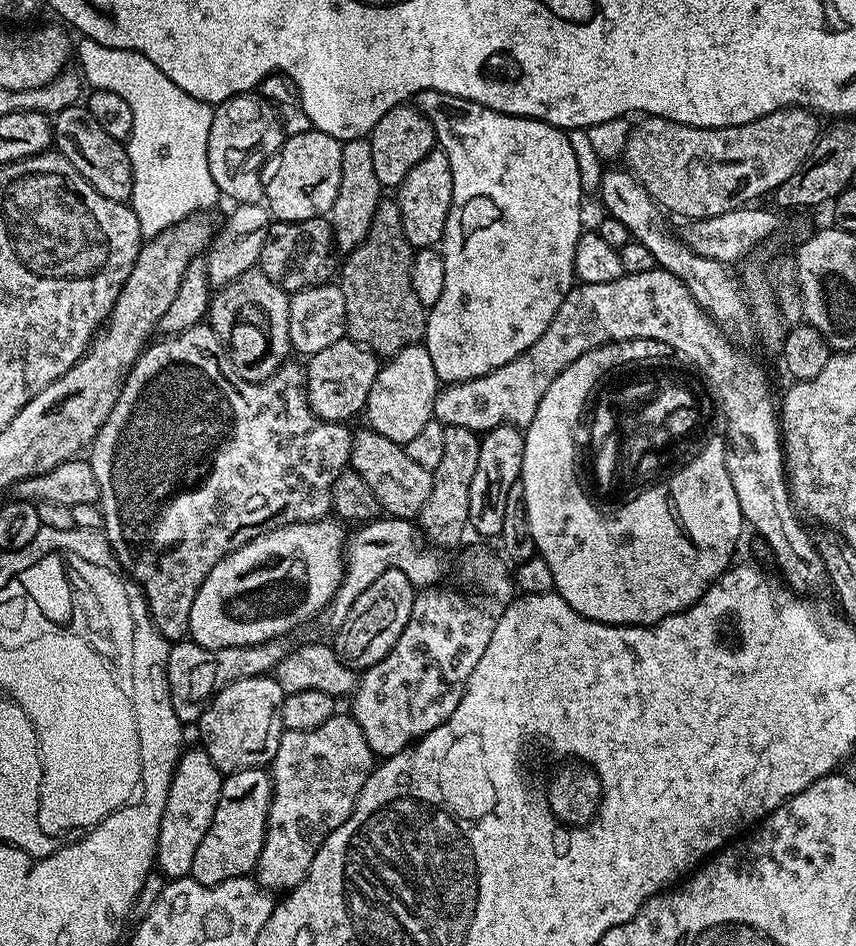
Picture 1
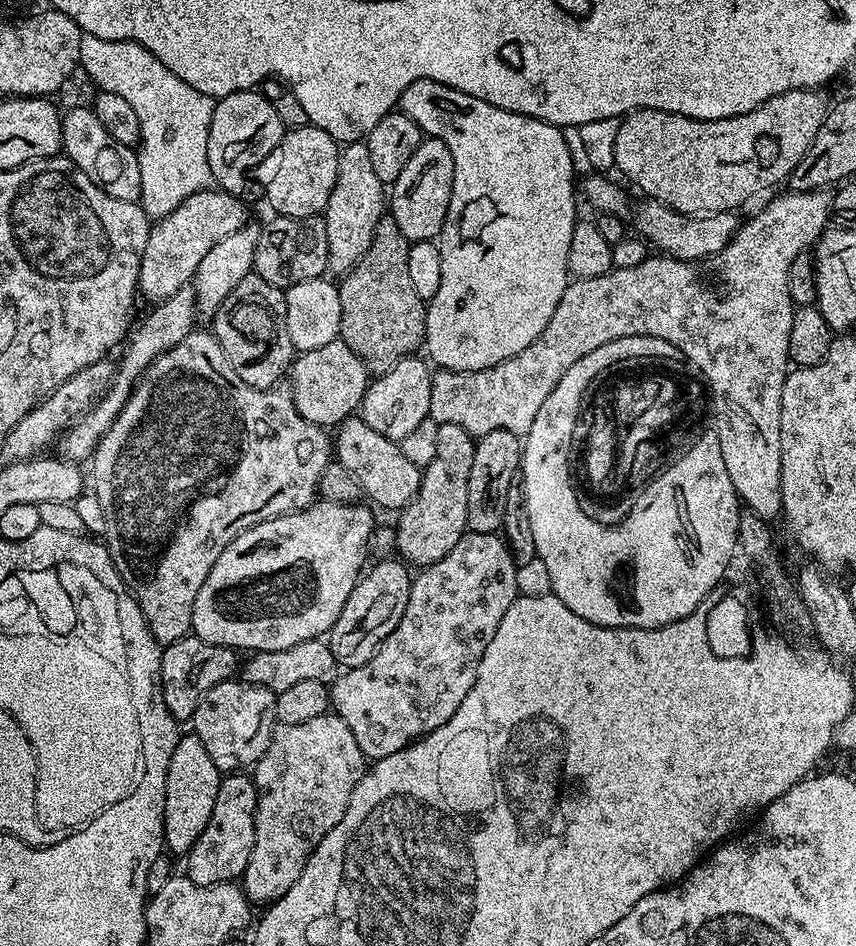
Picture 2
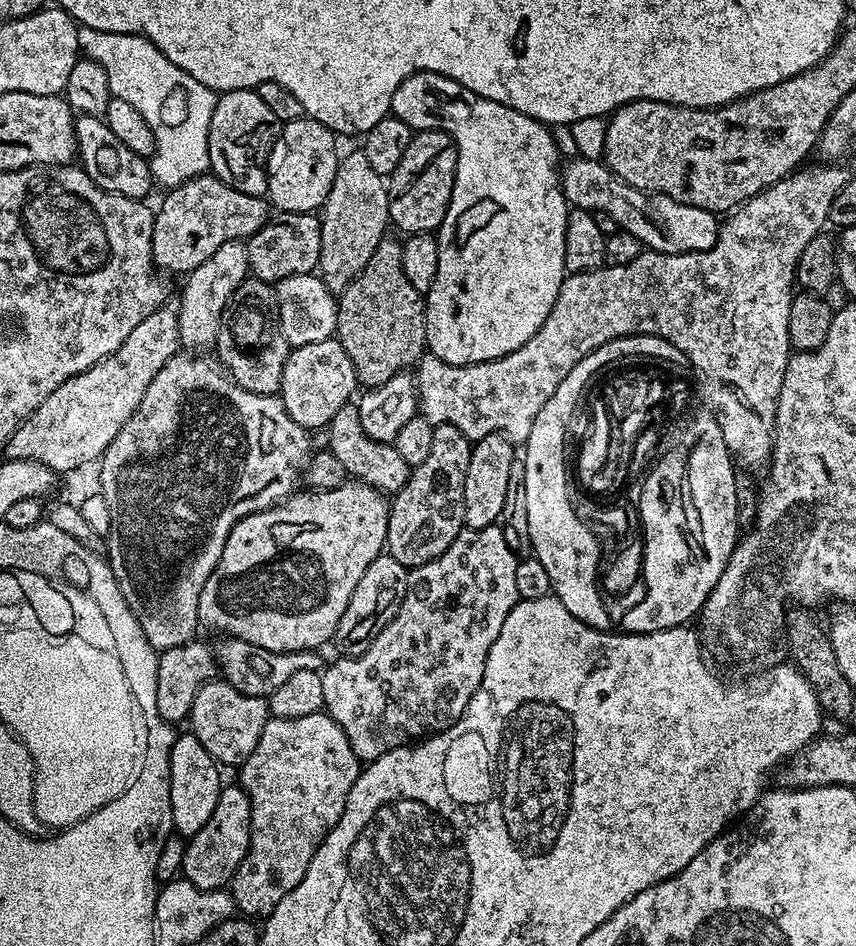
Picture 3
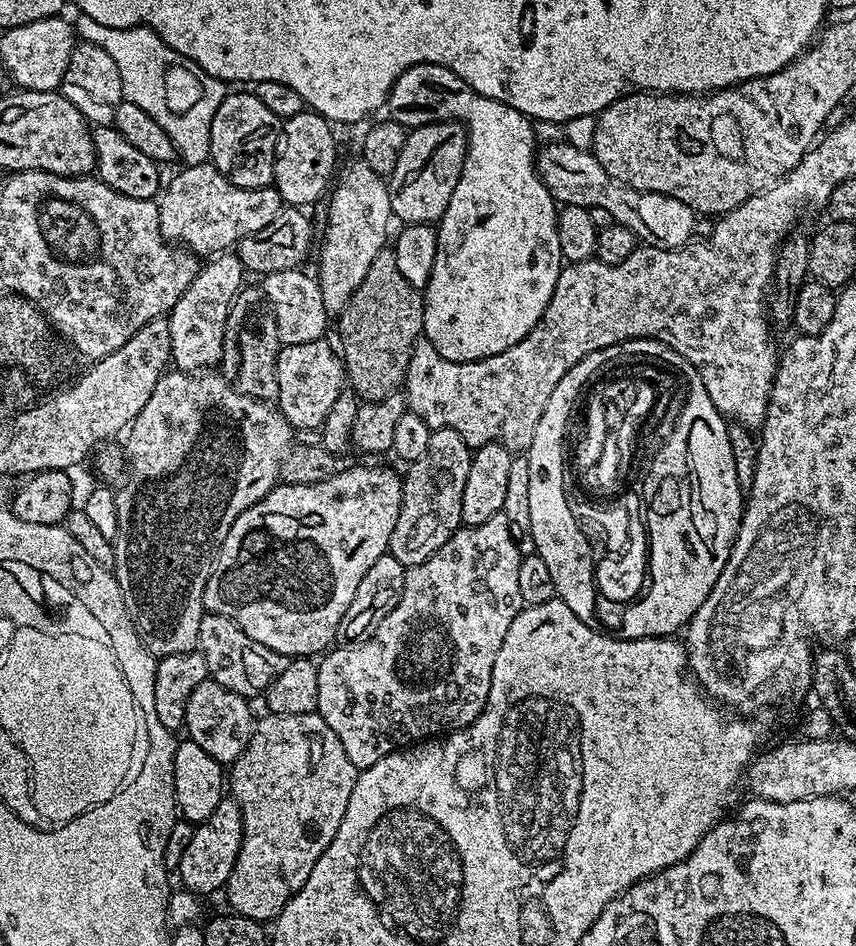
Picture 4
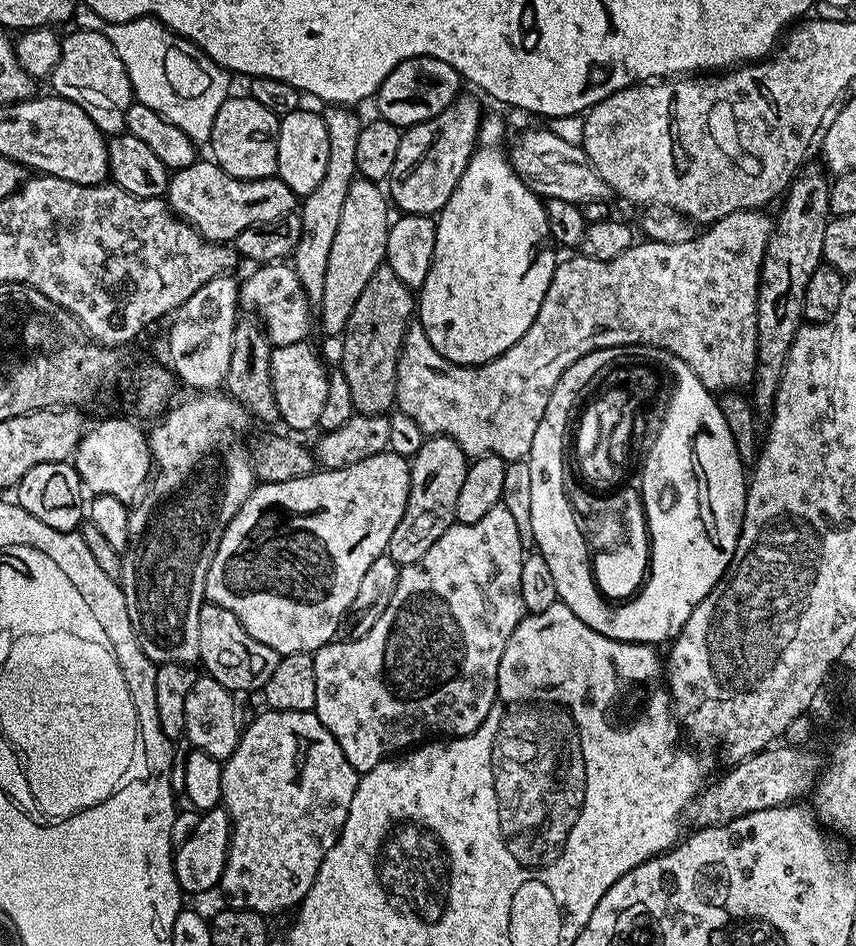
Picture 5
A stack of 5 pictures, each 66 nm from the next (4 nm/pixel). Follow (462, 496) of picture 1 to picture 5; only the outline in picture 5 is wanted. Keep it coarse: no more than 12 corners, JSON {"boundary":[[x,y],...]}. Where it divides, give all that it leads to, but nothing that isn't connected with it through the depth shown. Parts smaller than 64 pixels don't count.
{"boundary":[[449,436],[411,457],[395,564],[418,562],[456,523],[470,457]]}

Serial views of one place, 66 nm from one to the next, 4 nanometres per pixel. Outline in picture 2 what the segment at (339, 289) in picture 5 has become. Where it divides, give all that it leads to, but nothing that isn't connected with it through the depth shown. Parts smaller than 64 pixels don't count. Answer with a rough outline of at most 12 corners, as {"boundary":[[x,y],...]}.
{"boundary":[[367,143],[340,148],[322,213],[328,272],[366,254],[386,215]]}

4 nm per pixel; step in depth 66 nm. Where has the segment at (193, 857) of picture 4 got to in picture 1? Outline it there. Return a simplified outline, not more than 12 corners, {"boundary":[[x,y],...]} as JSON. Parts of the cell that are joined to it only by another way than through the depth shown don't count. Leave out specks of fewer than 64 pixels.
{"boundary":[[227,773],[191,879],[248,876],[262,854],[272,781]]}

